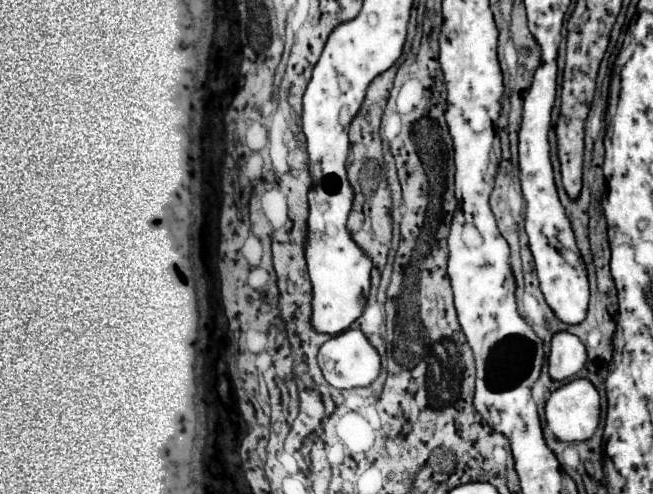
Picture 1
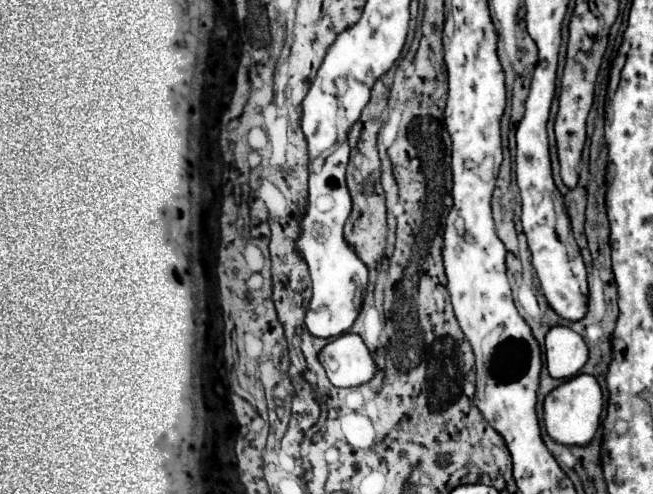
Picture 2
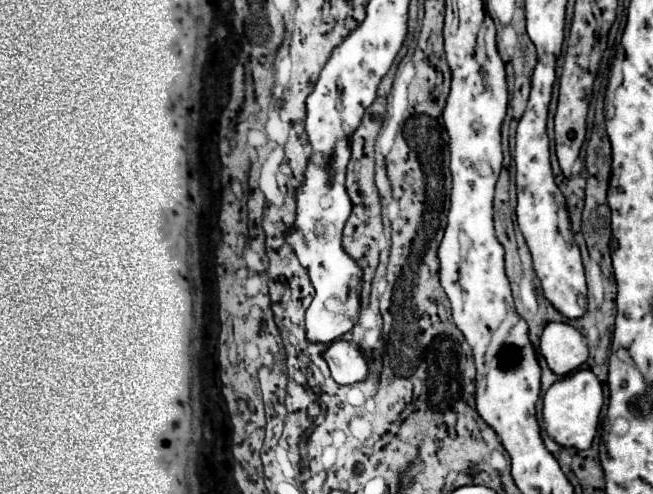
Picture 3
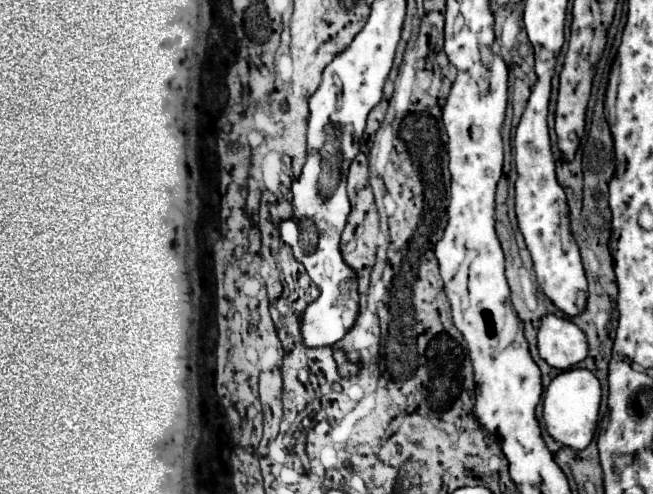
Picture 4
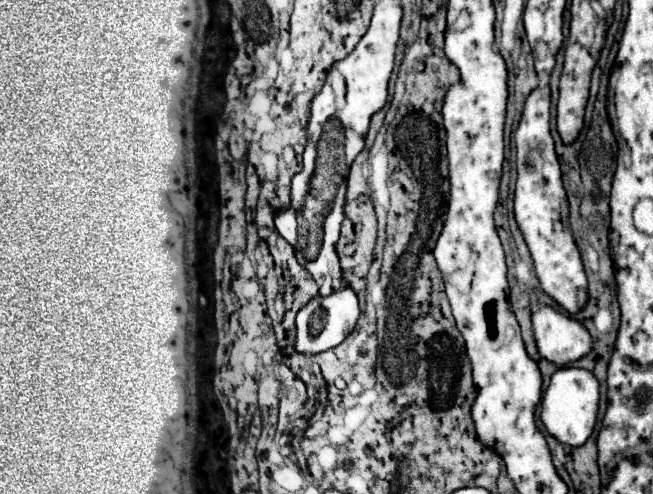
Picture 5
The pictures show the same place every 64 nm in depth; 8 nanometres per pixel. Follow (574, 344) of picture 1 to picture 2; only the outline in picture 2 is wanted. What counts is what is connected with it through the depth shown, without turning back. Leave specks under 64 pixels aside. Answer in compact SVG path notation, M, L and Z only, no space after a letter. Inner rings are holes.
M554 326L546 334L546 364L552 378L576 376L588 360L582 336L566 326Z

